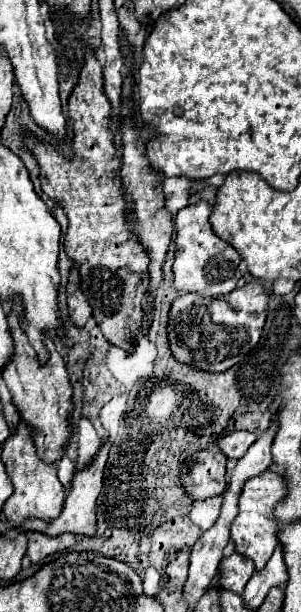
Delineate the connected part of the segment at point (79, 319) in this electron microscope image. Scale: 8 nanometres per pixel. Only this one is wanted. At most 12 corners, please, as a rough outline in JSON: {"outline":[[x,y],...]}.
{"outline":[[73,267],[67,285],[71,323],[79,329],[91,319],[91,305],[79,289]]}

